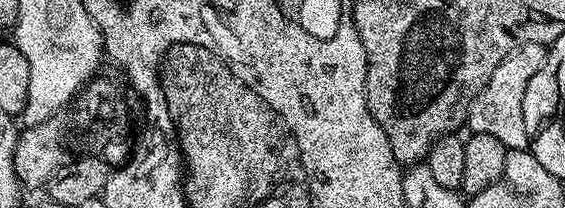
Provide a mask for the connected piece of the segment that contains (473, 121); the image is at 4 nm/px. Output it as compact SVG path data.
M529 43L520 45L492 69L492 77L476 93L476 97L470 102L470 112L465 121L467 128L475 135L488 133L488 137L496 137L500 145L504 145L507 151L525 151L529 148L530 138L528 129L524 125L524 93L528 93L528 81L544 69L546 52L548 50L545 43Z

